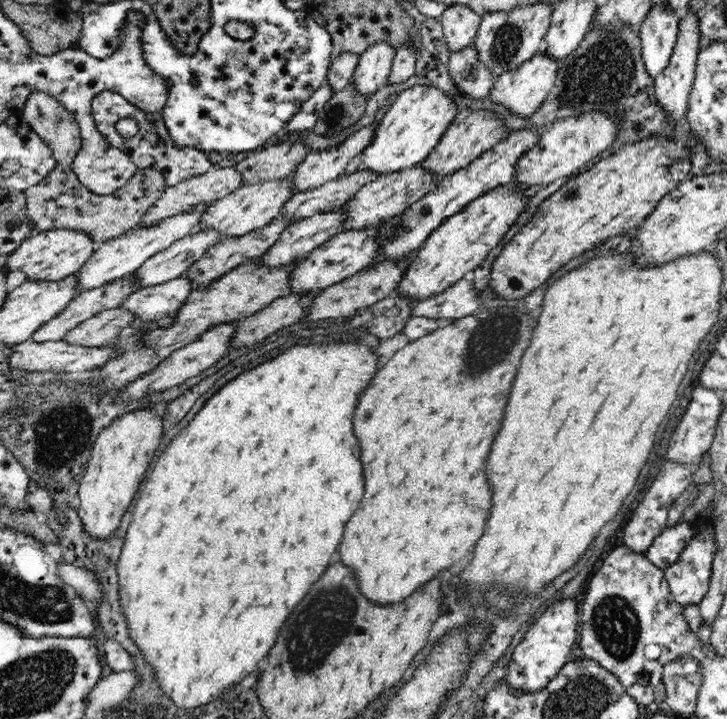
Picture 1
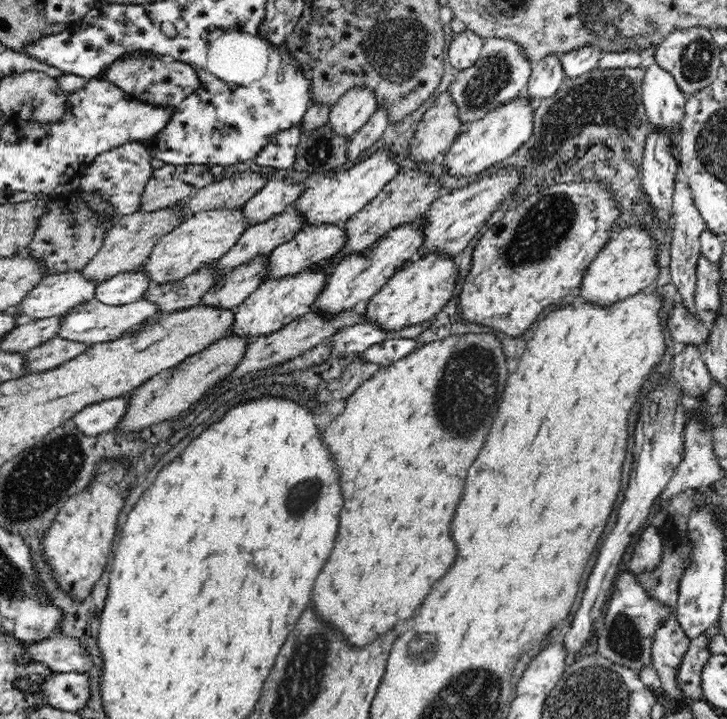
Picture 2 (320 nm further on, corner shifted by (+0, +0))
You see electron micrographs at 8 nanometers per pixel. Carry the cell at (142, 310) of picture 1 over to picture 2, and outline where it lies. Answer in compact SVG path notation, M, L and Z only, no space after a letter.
M144 298L124 306L108 306L100 301L95 303L88 301L75 306L65 316L61 317L62 322L57 336L74 339L88 345L110 342L124 336L128 330L140 325L142 322L147 322L150 318L154 318L159 312L160 307L157 306L156 302Z

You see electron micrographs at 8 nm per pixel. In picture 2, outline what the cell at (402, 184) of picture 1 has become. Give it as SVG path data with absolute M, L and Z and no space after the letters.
M344 222L338 223L314 223L306 229L298 231L290 242L282 243L270 253L270 270L268 278L278 278L280 275L288 275L302 271L310 267L312 263L320 263L324 259L332 258L340 253L348 244L348 231Z

